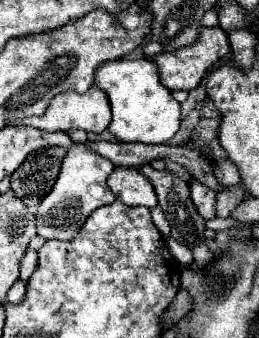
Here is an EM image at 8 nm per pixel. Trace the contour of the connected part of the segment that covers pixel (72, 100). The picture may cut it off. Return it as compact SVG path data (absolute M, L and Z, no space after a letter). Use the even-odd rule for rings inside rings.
M90 88L84 94L62 92L54 96L48 104L48 110L40 118L26 118L20 124L28 124L48 132L68 132L68 130L86 130L100 134L108 128L110 108L108 98L98 88Z

